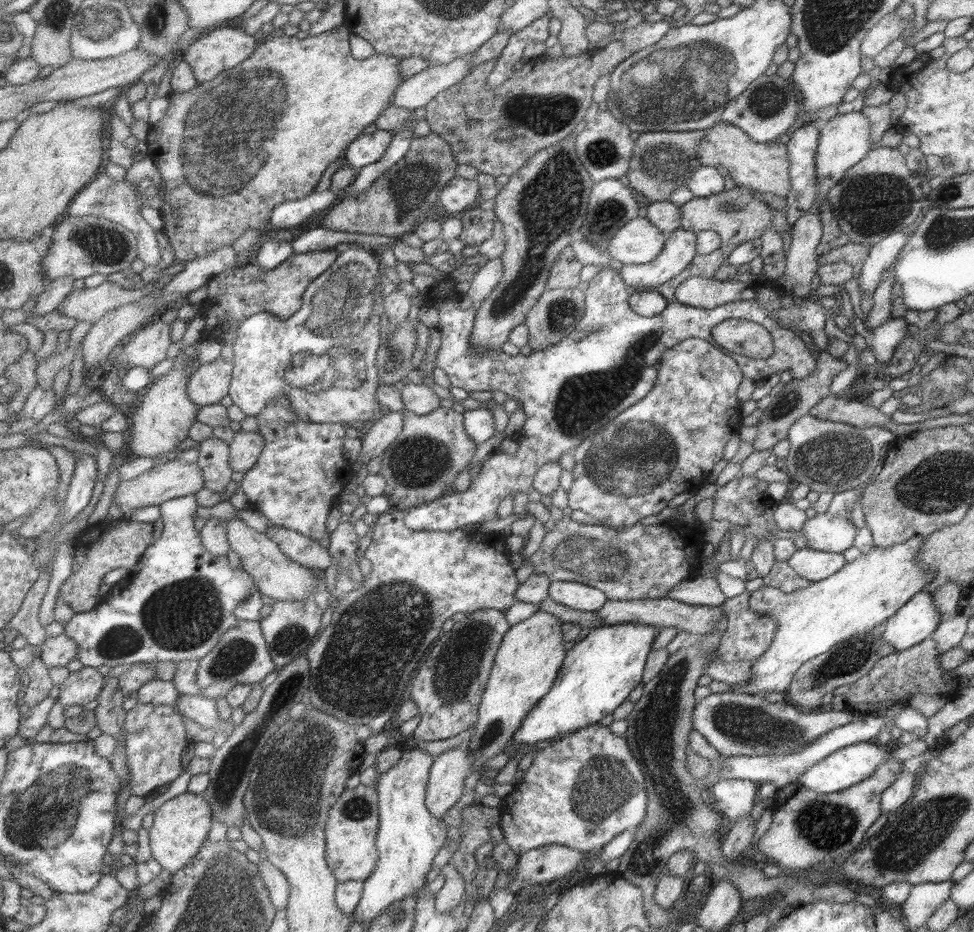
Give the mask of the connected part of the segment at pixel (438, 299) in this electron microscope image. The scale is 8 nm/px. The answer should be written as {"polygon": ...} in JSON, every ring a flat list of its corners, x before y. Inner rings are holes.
{"polygon":[[720,248,712,250,707,254,699,254,693,257,693,260,671,280,665,284,657,286,658,291,666,300,665,308,655,316,641,316,633,312,629,304,629,297,636,292,635,288,625,286,620,277,619,270,607,267,598,271,588,282,586,290,584,290,584,311,583,316,578,320,573,332,570,332,565,338,559,342,540,350,539,352,531,352,529,355,507,355,500,348,493,350,484,350,484,352,468,352,468,340,472,331,475,307,468,307,466,310,458,308,458,302,462,294,456,291,454,285,443,289,436,283,425,295,425,298,432,301,432,306,438,311,438,323,434,327,437,342,437,366,445,372,445,376,449,379,451,386,457,386,467,393,488,391,502,392,506,397,512,397,518,401,519,407,525,414,525,422,519,428,519,434,523,438,515,438,517,452,505,454,500,450,496,450,489,460,483,462,479,472,475,478,470,480,470,485,465,491,449,491,439,498,430,500,429,502,409,507,405,510,403,524,406,528,419,531,440,531,448,532,456,529,462,529,468,524,475,525,487,521,495,521,496,509,499,502,505,496,514,497,518,492,529,493,532,490,532,480,537,470,547,463,559,463,561,455,572,453,577,449,581,441,587,441,591,434,599,431,601,427,607,425,621,410,625,410,627,406,635,404,641,398,647,395,647,392,653,388,655,384,657,366,661,354,675,346,679,341,689,337,700,338,714,344,710,335,710,330,723,319,740,318,750,320,760,324,765,330,769,331,774,346,773,354,767,359,749,358,743,355,732,356,732,359,740,367,743,377,751,378,754,382,760,382,767,379,771,374,780,374,783,370,790,370,796,378,805,378,814,368,813,358,809,349,804,342,799,339,795,332,787,328,783,328,772,316,772,310,781,306,779,299,778,286,774,281,767,281,760,284,757,289,758,299,755,300,737,300,731,301,715,308,703,309,693,308,686,304,681,304,676,299,676,288,689,276,702,276,705,278,714,278,718,276,718,268,727,263,726,257]]}

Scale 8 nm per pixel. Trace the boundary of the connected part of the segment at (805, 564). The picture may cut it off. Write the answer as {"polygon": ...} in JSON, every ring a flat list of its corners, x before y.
{"polygon":[[810,548,796,550,786,562,797,575,813,582,831,576,846,563,841,553,821,552]]}

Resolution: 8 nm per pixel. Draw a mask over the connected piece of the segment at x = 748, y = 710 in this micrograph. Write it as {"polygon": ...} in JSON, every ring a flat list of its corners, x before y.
{"polygon":[[709,693,693,707,692,729,722,756,787,756,857,717,852,711,818,709,802,712,787,700,769,703,759,694]]}

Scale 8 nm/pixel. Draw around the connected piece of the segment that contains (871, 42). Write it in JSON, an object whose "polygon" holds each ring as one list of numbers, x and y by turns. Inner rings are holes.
{"polygon":[[892,12,879,19,860,43,860,57,875,59,893,40,900,37,904,22]]}

